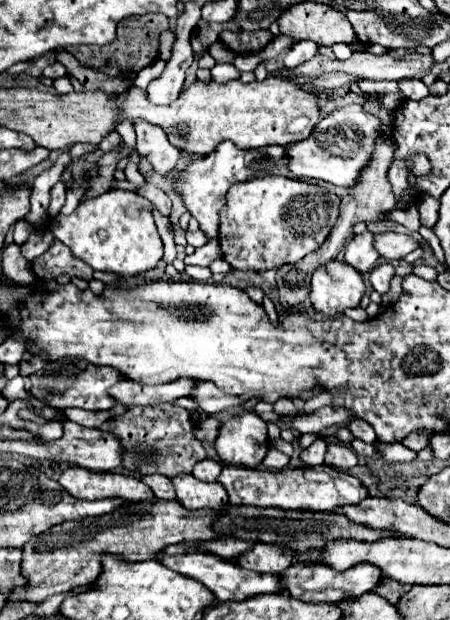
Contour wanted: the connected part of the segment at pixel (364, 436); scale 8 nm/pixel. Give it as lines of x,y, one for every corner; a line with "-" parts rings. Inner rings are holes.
351,419
349,423
347,423
347,429
351,431
351,435
355,437
355,439
361,439
361,441
365,441
365,443
375,443
377,439
375,439
375,431
371,431
371,425
369,423
363,423
361,419

